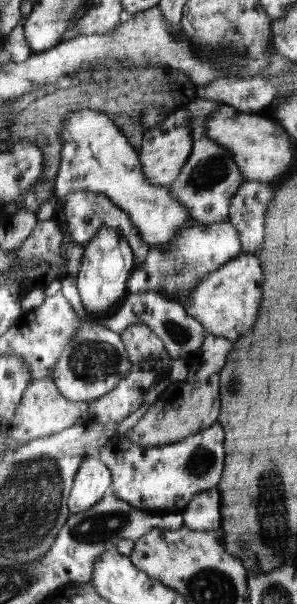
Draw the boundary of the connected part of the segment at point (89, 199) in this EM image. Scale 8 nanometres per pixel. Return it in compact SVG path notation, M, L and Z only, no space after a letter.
M80 189L73 193L66 194L65 197L57 200L52 220L60 225L64 225L64 230L68 231L68 233L74 237L74 241L81 243L83 246L88 244L88 242L98 234L100 228L104 228L104 226L114 228L120 236L124 236L124 238L128 240L130 247L133 248L133 254L136 256L135 268L142 266L142 262L144 262L144 258L146 258L148 254L149 246L146 244L146 241L142 239L138 227L134 227L134 223L132 223L132 219L128 217L128 213L126 213L124 209L120 209L120 207L104 193Z

